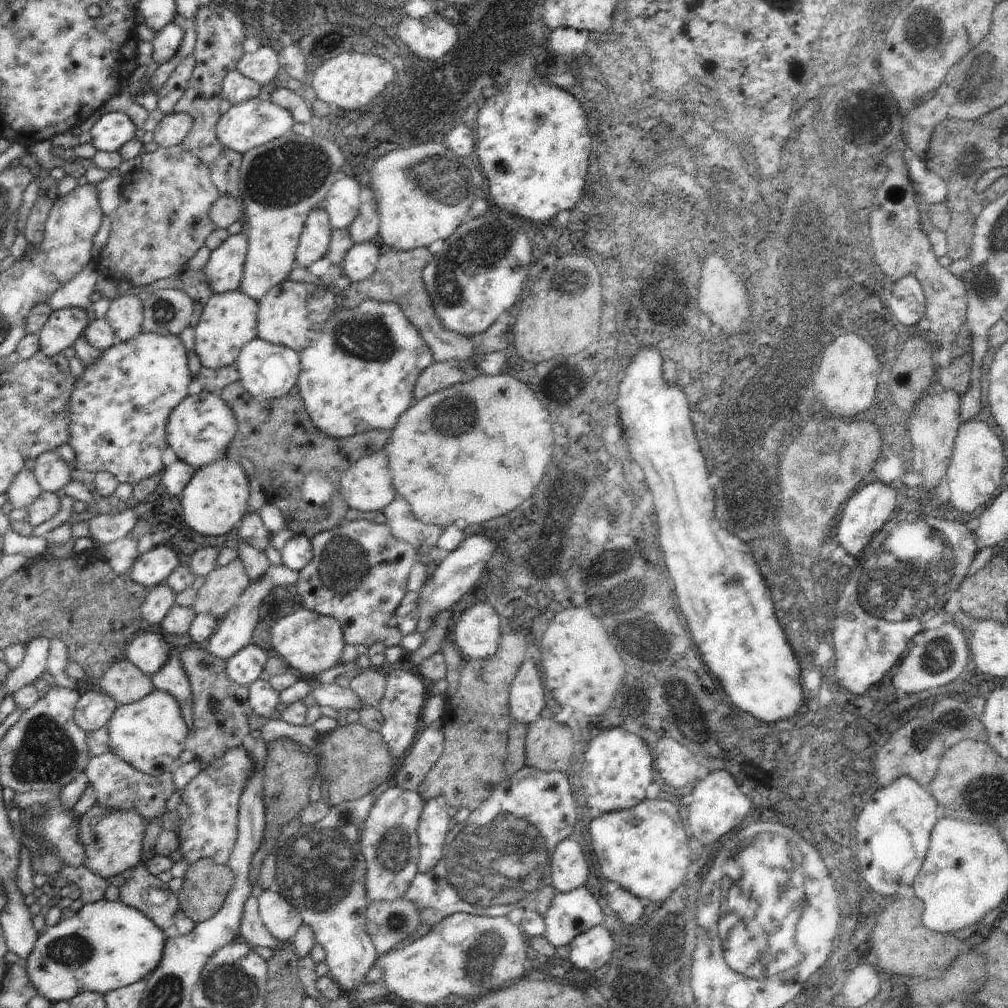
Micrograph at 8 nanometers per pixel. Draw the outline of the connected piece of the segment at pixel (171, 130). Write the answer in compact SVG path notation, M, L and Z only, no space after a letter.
M170 113L153 129L153 140L160 147L173 147L183 142L192 128L193 116L188 113Z

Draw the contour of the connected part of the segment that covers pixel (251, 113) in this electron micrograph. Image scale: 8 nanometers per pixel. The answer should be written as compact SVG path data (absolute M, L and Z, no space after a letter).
M258 97L251 98L243 103L232 105L228 112L223 114L217 122L216 132L218 140L226 147L245 156L245 152L276 140L291 132L295 121L292 113L281 106L264 101Z

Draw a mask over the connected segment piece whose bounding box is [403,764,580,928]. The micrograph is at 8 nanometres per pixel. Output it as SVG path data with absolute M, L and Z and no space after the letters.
M526 764L516 774L504 779L463 823L455 825L446 835L438 864L427 873L417 872L404 893L403 898L415 904L419 924L432 928L454 913L501 917L516 908L530 907L538 891L551 884L551 858L556 845L572 836L578 824L580 809L570 791L568 777L569 774L539 771Z

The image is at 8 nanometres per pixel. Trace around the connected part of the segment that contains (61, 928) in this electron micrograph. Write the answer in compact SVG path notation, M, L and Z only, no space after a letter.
M120 901L85 904L71 918L45 928L24 964L36 992L57 1003L83 992L106 994L149 977L162 958L167 937L143 912Z

